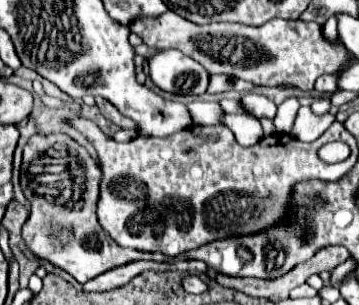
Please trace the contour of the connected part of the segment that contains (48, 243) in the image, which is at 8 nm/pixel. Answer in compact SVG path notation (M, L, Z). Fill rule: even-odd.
M57 134L57 136L32 136L27 142L25 150L23 150L21 169L28 169L29 165L37 160L42 152L55 147L56 144L63 144L63 146L67 146L67 150L75 150L77 152L79 164L81 164L83 174L85 174L85 194L81 196L83 198L83 206L81 208L65 208L65 206L53 206L53 204L45 202L45 200L33 200L35 194L33 194L33 190L29 186L29 176L22 171L21 186L23 186L27 198L29 198L31 206L33 206L27 222L23 224L23 244L27 246L27 250L33 256L37 256L39 260L51 262L59 270L65 270L79 284L85 284L87 280L91 280L91 278L95 278L95 276L99 276L99 274L103 274L103 272L107 272L111 268L117 268L117 266L123 266L123 264L135 260L168 261L169 258L159 252L143 252L117 246L107 236L107 232L103 232L103 228L99 226L97 216L95 216L99 200L99 178L101 178L99 166L95 164L95 158L91 158L87 154L85 148L81 148L75 142L71 142L67 136L61 136L61 134ZM75 216L77 216L77 220L75 220Z

